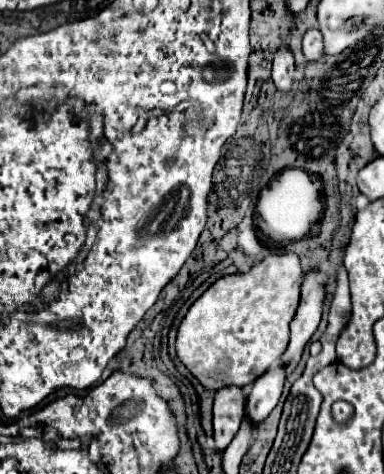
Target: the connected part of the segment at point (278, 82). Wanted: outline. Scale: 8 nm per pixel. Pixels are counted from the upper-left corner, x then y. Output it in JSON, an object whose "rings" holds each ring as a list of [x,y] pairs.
{"rings":[[[279,49],[275,53],[275,59],[273,59],[273,71],[271,71],[271,77],[273,77],[273,83],[279,91],[287,93],[293,85],[293,73],[295,73],[295,59],[293,59],[293,53],[289,49]]]}

